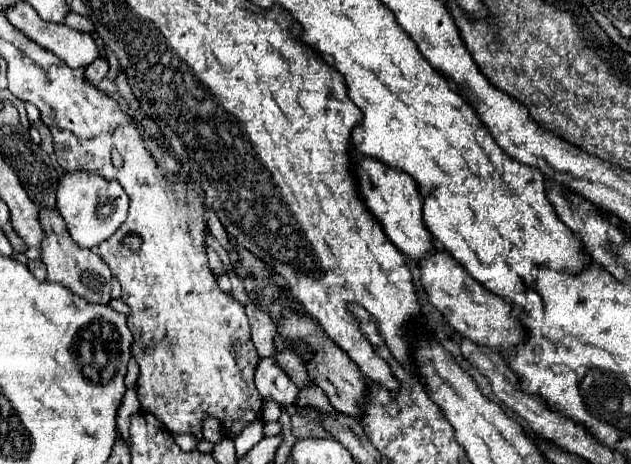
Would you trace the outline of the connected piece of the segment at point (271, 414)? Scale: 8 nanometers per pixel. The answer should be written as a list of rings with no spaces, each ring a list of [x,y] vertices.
[[[266,402],[264,410],[262,410],[264,422],[274,422],[280,418],[280,404],[278,402]]]

